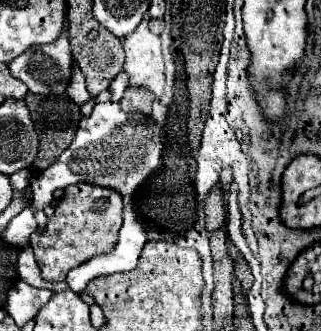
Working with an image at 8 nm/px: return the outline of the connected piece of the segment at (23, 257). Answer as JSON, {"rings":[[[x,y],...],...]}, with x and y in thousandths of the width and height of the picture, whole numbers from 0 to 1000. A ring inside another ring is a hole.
{"rings":[[[97,743],[72,749],[59,758],[56,785],[53,785],[53,816],[59,843],[97,858],[97,864],[115,864],[115,870],[153,870],[165,882],[184,882],[184,876],[209,876],[215,864],[202,852],[184,852],[184,858],[159,858],[159,852],[140,852],[128,840],[128,816],[115,804],[115,785],[103,773],[103,755]]]}

